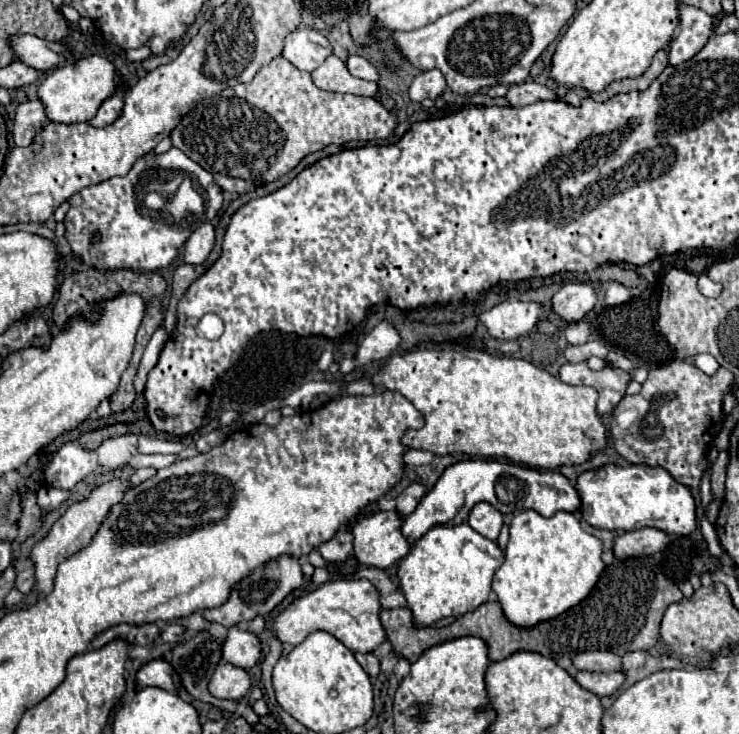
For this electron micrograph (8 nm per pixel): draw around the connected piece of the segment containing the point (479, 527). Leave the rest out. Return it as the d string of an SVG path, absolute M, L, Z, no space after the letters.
M477 503L469 515L467 521L477 533L481 533L483 537L497 541L499 531L503 527L503 515L489 503Z

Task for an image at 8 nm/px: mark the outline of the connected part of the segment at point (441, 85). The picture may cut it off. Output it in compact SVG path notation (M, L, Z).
M433 69L433 71L425 71L419 73L413 83L409 85L409 97L411 101L423 101L423 99L437 99L441 97L441 93L445 91L445 77Z

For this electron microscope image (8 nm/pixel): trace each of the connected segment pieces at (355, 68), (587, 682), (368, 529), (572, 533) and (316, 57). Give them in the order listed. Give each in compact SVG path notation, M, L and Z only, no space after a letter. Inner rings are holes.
M351 55L347 59L347 69L351 71L353 77L359 77L359 79L365 79L365 81L373 81L377 83L381 79L379 71L375 69L375 65L367 59L367 57L361 57L361 55Z
M617 669L611 673L577 673L575 681L583 689L595 693L597 697L605 697L605 695L613 695L623 685L625 671Z
M379 511L369 517L359 517L351 525L359 563L379 569L399 563L411 549L411 543L401 533L401 525L403 517L397 511Z
M519 511L513 517L509 529L511 537L505 549L505 561L493 577L493 591L497 593L501 609L509 623L517 627L535 627L579 605L579 601L583 601L591 593L605 567L601 561L601 541L581 529L577 515L559 511L547 519L537 511Z
M297 29L285 37L283 57L301 71L317 69L331 55L329 41L315 29Z

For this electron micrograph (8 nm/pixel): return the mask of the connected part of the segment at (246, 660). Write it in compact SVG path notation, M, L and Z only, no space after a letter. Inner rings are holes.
M231 627L229 637L223 645L223 659L235 667L249 669L259 661L259 657L261 657L259 639L249 631Z

